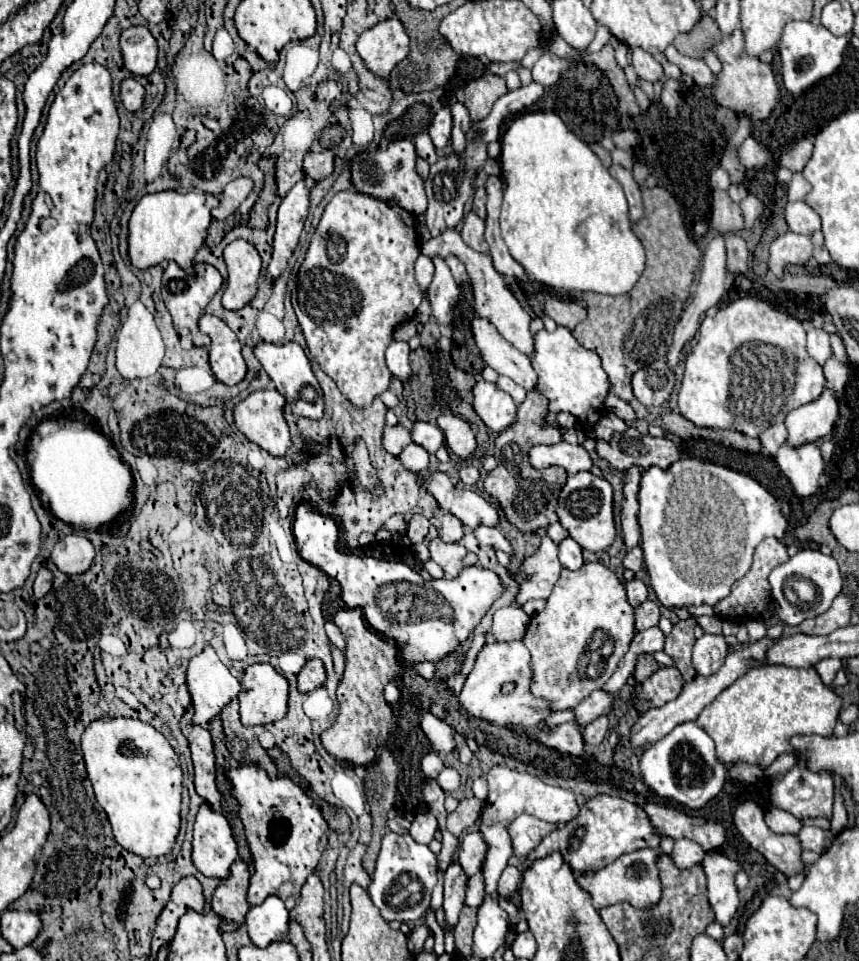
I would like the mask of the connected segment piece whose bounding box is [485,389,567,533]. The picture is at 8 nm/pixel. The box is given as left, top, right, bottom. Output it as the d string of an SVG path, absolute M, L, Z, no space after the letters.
M527 391L525 401L517 407L517 419L511 427L499 433L495 439L497 467L485 477L485 493L499 501L507 521L515 525L521 533L537 533L539 529L547 529L557 521L555 507L559 491L567 479L563 467L549 467L543 471L533 469L527 463L527 451L535 443L557 443L561 441L561 433L557 429L549 429L541 425L543 415L547 413L547 399L539 391Z

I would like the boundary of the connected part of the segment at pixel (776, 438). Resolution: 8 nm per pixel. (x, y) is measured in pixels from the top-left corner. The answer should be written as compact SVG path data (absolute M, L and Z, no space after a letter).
M773 423L769 429L765 429L763 433L761 433L761 443L763 443L763 447L771 453L771 455L775 455L775 451L787 441L787 427L785 427L785 423Z

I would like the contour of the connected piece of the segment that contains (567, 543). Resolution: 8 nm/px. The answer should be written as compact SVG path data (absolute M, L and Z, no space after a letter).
M567 537L563 543L559 543L559 563L561 567L569 569L569 571L577 571L583 565L583 555L581 555L581 547Z

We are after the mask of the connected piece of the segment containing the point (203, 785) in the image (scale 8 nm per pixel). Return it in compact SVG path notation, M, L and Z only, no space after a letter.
M188 708L181 719L183 735L191 747L191 759L195 767L195 791L215 809L221 811L221 795L215 787L215 755L213 743L207 729L190 725L194 710Z

